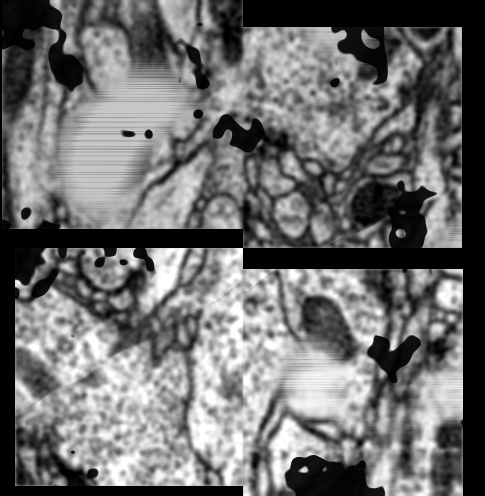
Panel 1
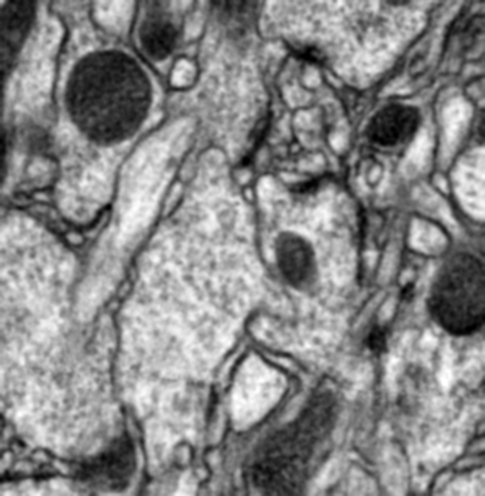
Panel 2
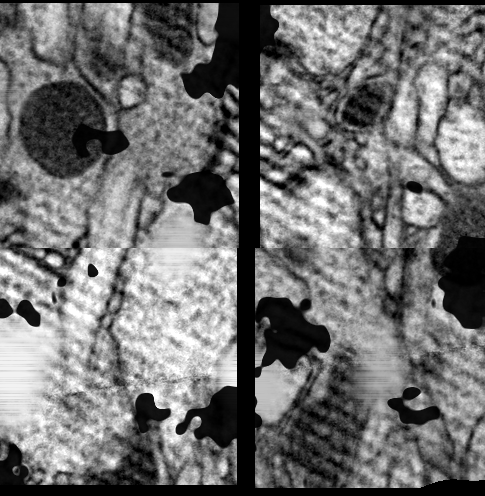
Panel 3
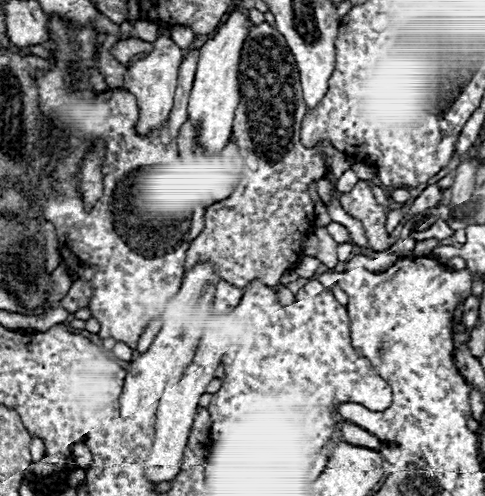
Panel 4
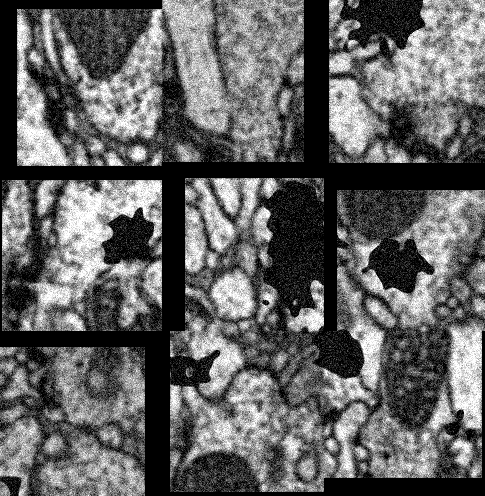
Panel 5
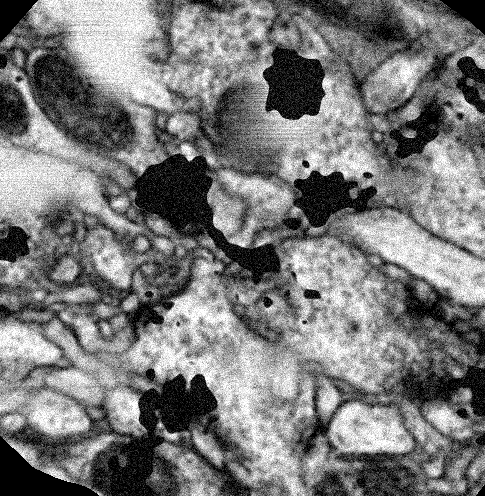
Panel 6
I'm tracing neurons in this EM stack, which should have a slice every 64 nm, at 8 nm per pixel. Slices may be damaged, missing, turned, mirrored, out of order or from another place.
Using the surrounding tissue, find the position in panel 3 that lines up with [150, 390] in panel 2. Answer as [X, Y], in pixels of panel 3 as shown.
[158, 395]

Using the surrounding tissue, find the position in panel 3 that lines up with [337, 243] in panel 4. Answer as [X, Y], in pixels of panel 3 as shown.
[273, 136]

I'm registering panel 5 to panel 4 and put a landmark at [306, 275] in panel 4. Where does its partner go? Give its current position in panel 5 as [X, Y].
[35, 411]

